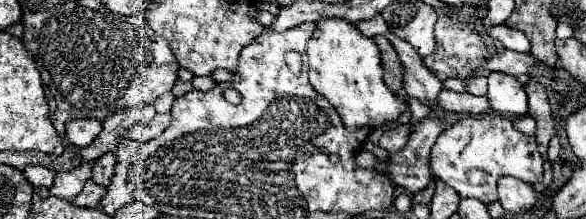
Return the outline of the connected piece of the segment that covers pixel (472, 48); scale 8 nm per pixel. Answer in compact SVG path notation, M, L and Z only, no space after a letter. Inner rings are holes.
M439 16L437 24L435 24L435 50L433 54L425 56L423 62L425 66L429 66L429 70L433 70L433 74L437 74L437 78L445 80L445 78L459 78L465 80L469 76L473 76L473 72L485 62L485 44L481 40L481 34L477 32L477 22L465 22L463 18L457 16Z

